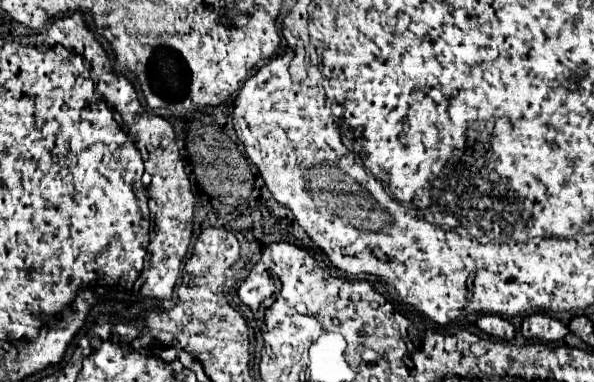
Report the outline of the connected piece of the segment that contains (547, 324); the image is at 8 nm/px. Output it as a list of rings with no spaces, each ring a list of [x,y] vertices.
[[[534,313],[526,315],[522,321],[522,335],[526,339],[544,339],[544,341],[560,341],[568,333],[568,325],[556,317]]]

